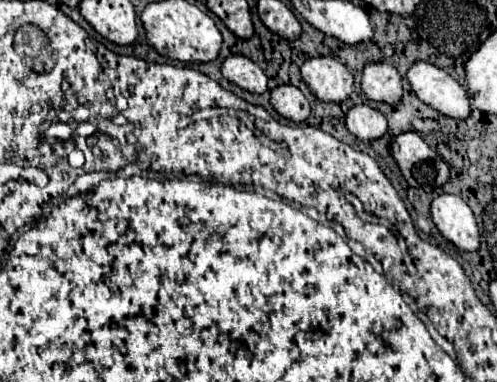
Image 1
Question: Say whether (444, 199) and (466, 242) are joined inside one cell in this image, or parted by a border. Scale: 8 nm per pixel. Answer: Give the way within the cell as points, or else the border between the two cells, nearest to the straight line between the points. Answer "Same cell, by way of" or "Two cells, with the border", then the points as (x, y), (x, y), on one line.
Same cell, by way of (463, 235)

